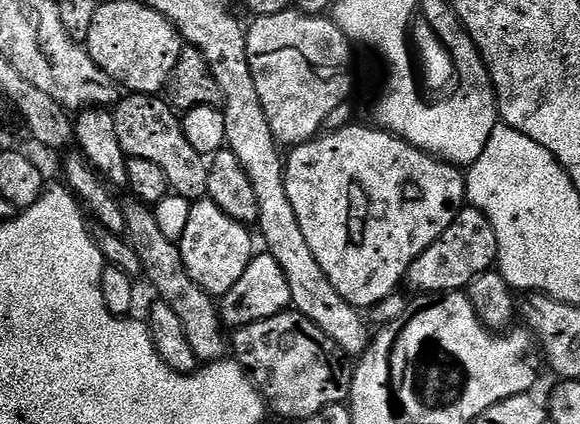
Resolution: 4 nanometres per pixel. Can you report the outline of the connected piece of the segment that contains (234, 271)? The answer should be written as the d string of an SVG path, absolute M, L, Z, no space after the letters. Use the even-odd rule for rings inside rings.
M200 200L192 205L189 225L179 241L179 251L189 276L206 294L222 296L233 288L233 284L237 284L237 280L241 280L257 250L251 243L251 234L248 227L225 216L225 212L209 200Z

